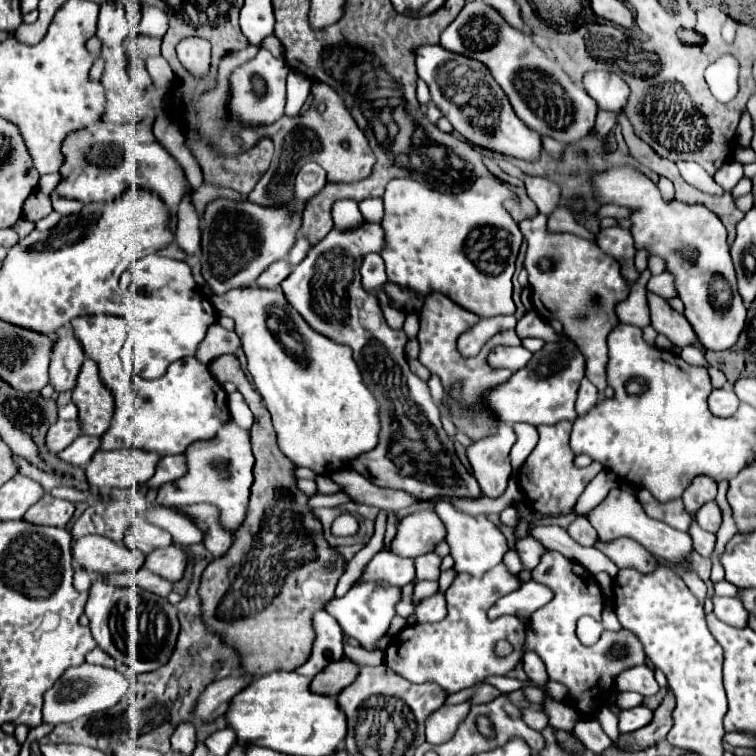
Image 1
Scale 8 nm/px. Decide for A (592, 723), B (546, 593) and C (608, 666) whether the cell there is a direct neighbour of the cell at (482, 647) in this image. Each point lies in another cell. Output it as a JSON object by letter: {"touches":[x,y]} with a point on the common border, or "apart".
{"A":"apart","B":{"touches":[506,614]},"C":{"touches":[525,639]}}

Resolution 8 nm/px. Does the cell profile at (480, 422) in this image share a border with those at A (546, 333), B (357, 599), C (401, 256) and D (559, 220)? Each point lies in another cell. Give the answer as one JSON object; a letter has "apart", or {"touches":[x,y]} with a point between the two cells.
{"A":{"touches":[516,334]},"B":"apart","C":{"touches":[454,301]},"D":"apart"}

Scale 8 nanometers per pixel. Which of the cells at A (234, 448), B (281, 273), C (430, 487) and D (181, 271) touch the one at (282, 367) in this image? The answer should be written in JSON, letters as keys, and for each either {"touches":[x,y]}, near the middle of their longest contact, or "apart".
{"A":"apart","B":{"touches":[267,287]},"C":{"touches":[354,361]},"D":{"touches":[213,306]}}

